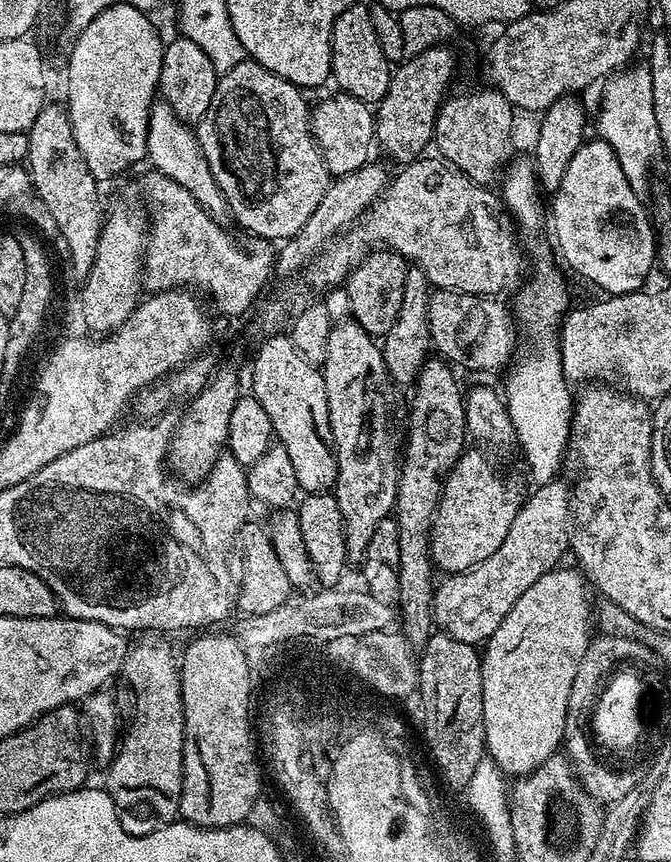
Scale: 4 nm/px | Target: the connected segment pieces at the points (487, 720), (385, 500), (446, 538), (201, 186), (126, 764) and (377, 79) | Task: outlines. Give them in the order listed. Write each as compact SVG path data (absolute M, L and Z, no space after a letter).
M557 566L542 574L530 590L525 590L482 648L484 742L487 755L508 778L529 776L546 762L546 758L557 755L564 743L570 686L574 686L574 674L578 674L578 666L582 666L582 654L586 654L588 644L594 638L594 604L592 608L589 585L575 567L564 567Z
M349 318L333 323L322 365L326 386L326 406L330 410L332 448L336 451L338 478L334 495L338 510L342 510L344 537L349 561L364 558L370 538L378 522L393 515L396 507L396 482L398 479L398 444L392 441L392 428L388 425L388 384L390 377L384 361L383 347L377 337L371 336L361 324Z
M480 452L460 453L454 470L446 478L440 507L432 523L432 563L444 574L466 572L486 562L506 542L506 534L510 534L510 526L522 503L522 496L496 473L495 466Z
M163 102L153 103L148 115L148 155L147 163L152 163L151 167L157 172L161 172L166 178L178 182L178 186L186 186L190 194L198 203L205 208L218 221L223 221L229 215L226 198L222 198L222 190L218 190L218 184L214 182L214 174L210 174L210 166L206 162L206 154L202 154L202 146L198 142L195 131L189 125L180 120L174 110Z
M152 634L145 636L148 636L145 640L129 647L124 660L122 676L128 679L129 686L136 692L136 714L132 718L132 725L129 728L127 725L115 756L107 765L109 768L106 790L111 794L112 801L121 809L145 804L160 819L157 821L172 822L177 819L180 810L184 773L184 703L180 697L180 670L177 657L172 657L171 646L164 641L167 639L157 638Z
M353 2L336 16L332 27L331 79L334 84L336 80L335 87L366 105L376 106L386 94L392 74L386 54L382 54L382 46L378 46L378 34L374 34L374 22L370 22L369 5Z

